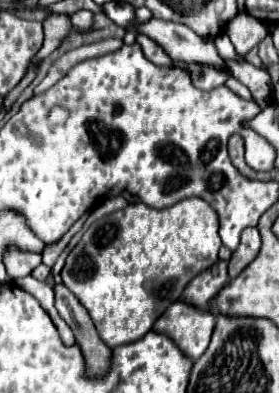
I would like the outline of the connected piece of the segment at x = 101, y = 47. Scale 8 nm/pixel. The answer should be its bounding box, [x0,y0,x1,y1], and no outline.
[34,39,122,95]

